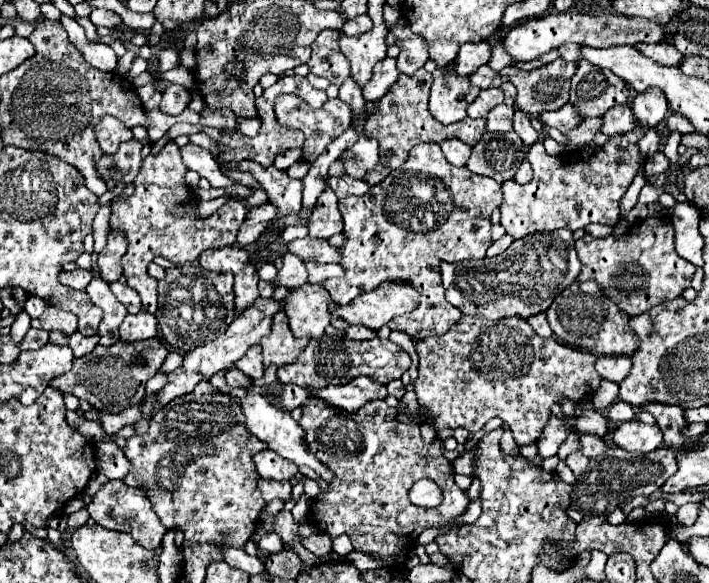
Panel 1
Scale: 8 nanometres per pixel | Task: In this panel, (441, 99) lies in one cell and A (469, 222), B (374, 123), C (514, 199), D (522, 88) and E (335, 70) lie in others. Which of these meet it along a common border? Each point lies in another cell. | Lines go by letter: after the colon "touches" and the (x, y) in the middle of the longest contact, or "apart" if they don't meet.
A: apart
B: touches (430, 112)
C: apart
D: apart
E: apart

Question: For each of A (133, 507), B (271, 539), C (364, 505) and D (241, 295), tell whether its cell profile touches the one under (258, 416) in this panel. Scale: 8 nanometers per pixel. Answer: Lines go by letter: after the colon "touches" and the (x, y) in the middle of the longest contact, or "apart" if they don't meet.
A: apart
B: apart
C: touches (314, 453)
D: apart

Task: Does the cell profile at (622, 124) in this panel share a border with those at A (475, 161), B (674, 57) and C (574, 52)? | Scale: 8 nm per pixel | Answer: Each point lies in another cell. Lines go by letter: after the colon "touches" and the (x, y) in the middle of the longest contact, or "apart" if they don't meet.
A: apart
B: apart
C: apart

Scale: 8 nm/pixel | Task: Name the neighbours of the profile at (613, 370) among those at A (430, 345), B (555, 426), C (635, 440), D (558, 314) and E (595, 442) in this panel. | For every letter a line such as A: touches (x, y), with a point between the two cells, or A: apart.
A: touches (595, 369)
B: apart
C: apart
D: touches (613, 355)
E: apart

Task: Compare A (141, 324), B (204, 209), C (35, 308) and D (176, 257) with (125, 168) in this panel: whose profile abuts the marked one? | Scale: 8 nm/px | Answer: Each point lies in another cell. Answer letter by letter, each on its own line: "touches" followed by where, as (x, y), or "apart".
A: apart
B: apart
C: apart
D: touches (138, 170)

